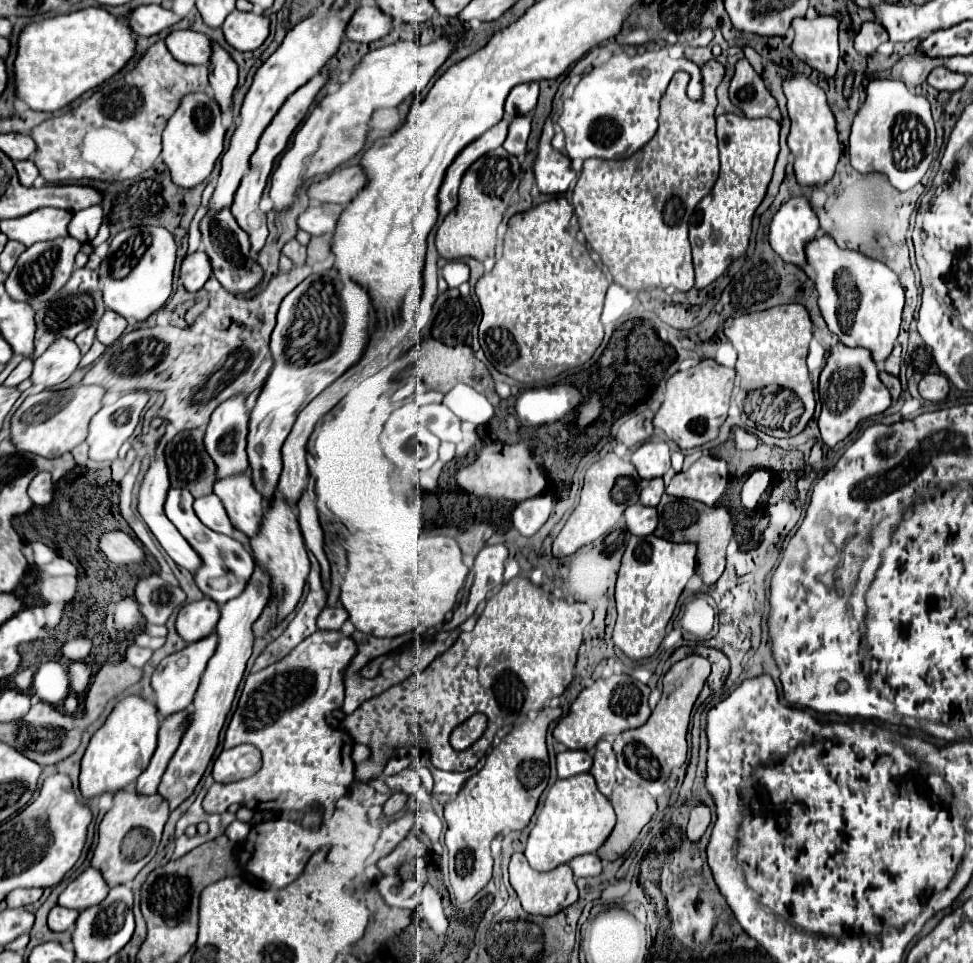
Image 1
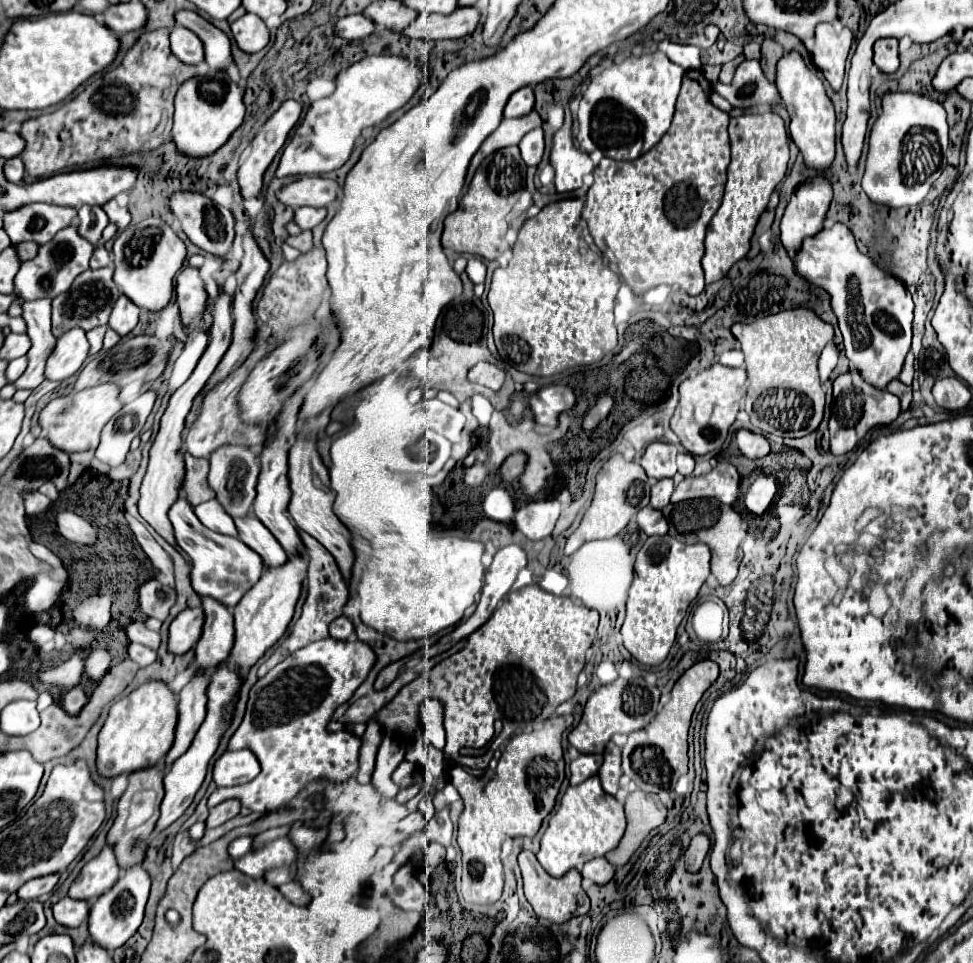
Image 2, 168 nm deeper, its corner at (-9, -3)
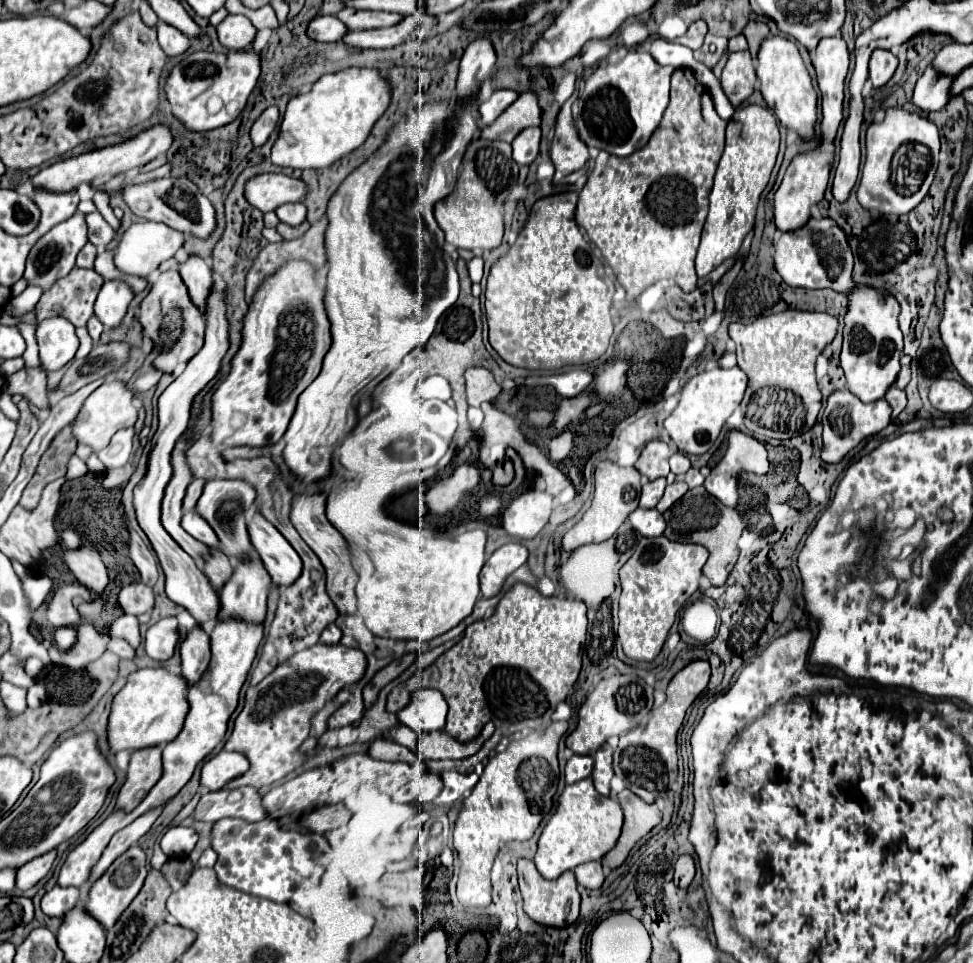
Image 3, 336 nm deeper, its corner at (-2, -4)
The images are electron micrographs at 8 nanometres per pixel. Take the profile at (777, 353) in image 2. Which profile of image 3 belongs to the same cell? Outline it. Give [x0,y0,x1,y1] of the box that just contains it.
[729,310,837,440]

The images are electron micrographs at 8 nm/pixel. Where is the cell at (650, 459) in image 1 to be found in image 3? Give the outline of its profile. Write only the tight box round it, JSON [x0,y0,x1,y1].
[635,440,671,480]

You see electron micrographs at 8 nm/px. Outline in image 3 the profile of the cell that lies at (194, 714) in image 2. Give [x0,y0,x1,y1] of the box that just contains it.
[181,626,211,686]

